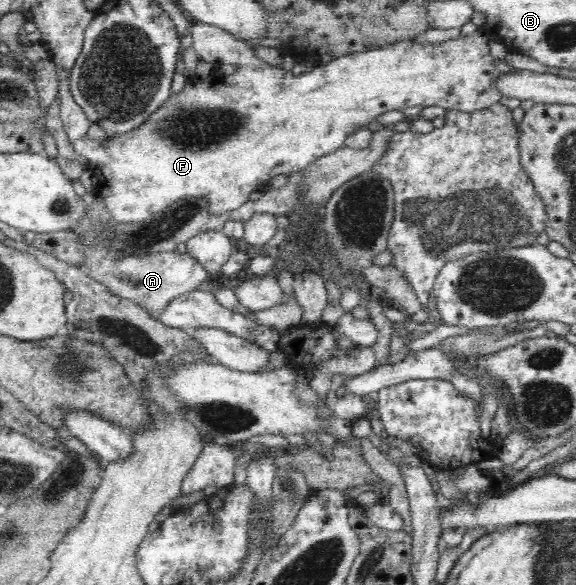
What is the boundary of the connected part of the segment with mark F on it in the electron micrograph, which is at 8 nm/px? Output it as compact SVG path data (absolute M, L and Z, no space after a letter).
M479 28L470 36L448 38L448 40L438 42L438 44L432 44L432 42L422 44L416 42L415 39L404 39L394 44L374 47L374 50L342 56L332 60L332 62L328 62L328 64L318 64L311 72L302 74L292 74L290 70L282 70L282 68L270 65L268 62L260 60L256 56L255 50L250 48L250 46L236 41L232 36L230 36L230 40L232 40L232 52L228 48L228 56L230 58L226 60L226 64L236 66L234 74L222 75L215 69L209 80L202 81L197 77L189 78L182 92L178 92L178 94L171 93L170 98L166 99L166 102L163 102L164 104L158 110L154 110L150 117L146 118L140 126L136 126L136 128L132 128L130 132L124 134L114 134L116 135L115 138L111 135L112 138L109 142L106 142L106 145L104 145L104 142L96 142L96 140L92 140L92 138L87 136L76 140L72 144L74 152L88 160L90 164L89 169L96 176L102 201L106 210L108 210L109 216L115 222L122 224L144 222L149 216L187 197L206 199L211 204L210 211L214 211L214 213L220 214L233 211L240 208L244 203L249 202L250 194L254 190L263 192L267 190L267 184L275 176L285 174L292 177L294 173L303 171L321 156L344 147L346 138L350 134L356 133L359 129L367 129L370 122L377 121L386 112L392 112L393 110L404 111L406 108L414 106L440 106L440 108L446 111L475 112L476 110L483 110L500 103L500 99L505 97L505 94L497 86L497 81L503 74L498 70L499 59L492 56L490 46L488 46L490 42L489 36L484 33L482 28Z

